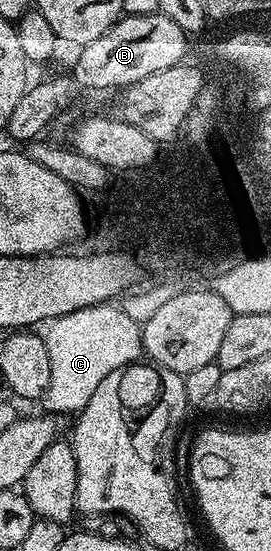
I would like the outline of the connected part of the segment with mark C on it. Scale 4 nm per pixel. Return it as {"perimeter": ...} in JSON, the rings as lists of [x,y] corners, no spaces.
{"perimeter":[[[103,305],[101,307],[89,307],[68,313],[64,317],[53,320],[45,328],[44,338],[48,345],[48,365],[51,376],[48,377],[48,389],[42,394],[40,400],[41,410],[51,416],[70,415],[83,411],[92,401],[92,393],[100,386],[100,381],[108,377],[108,373],[118,371],[122,367],[129,367],[131,363],[137,363],[143,358],[142,327],[122,312],[121,306]]]}

